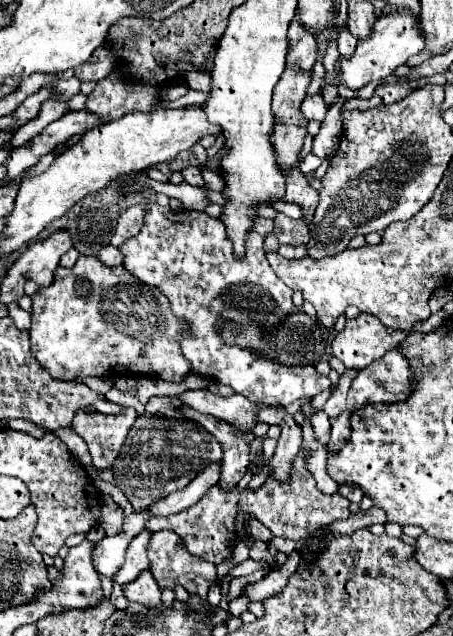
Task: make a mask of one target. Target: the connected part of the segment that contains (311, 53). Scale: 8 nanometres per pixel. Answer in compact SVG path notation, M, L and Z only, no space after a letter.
M299 16L293 18L289 26L289 54L287 54L287 64L301 68L301 70L311 70L317 58L317 42L311 32L303 32L303 24L299 24Z

